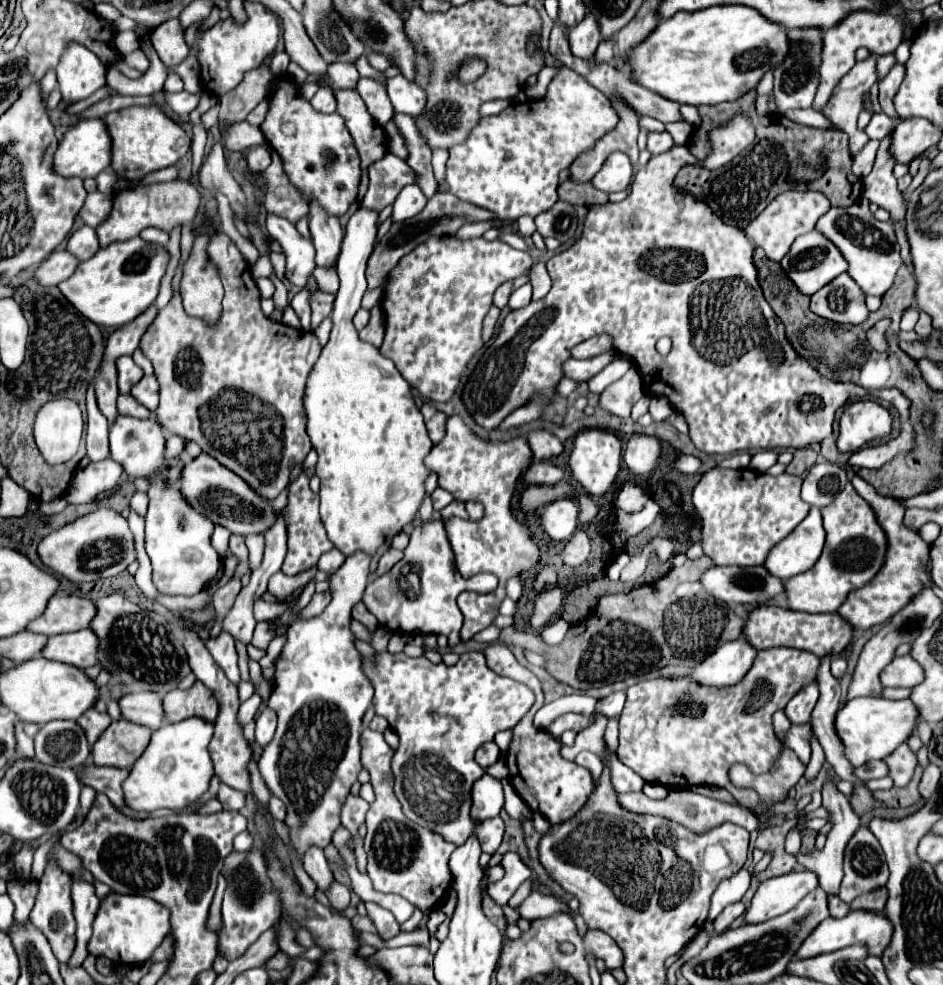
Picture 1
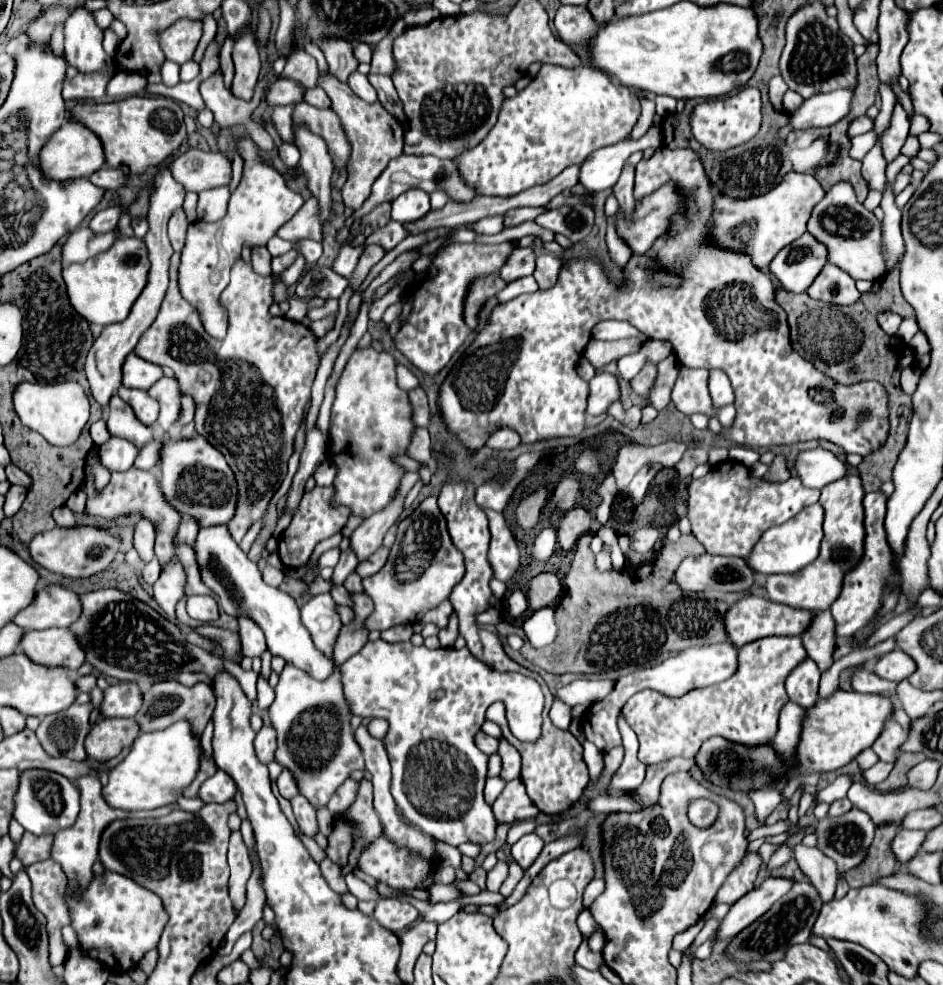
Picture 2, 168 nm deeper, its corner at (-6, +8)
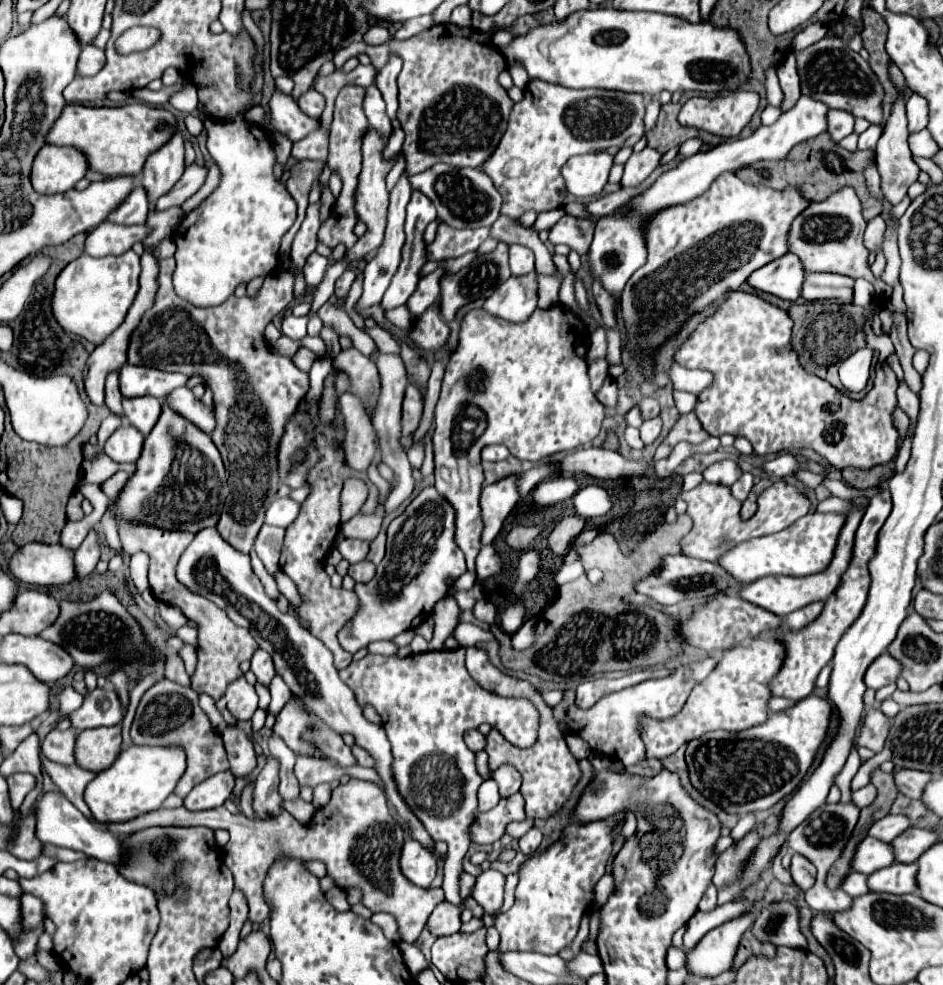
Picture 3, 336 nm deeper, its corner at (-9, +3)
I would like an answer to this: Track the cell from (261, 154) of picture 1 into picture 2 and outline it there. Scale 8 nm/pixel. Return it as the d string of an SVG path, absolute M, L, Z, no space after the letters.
M284 142L284 144L278 148L278 154L280 154L282 162L288 164L290 168L294 168L294 166L298 164L298 160L300 160L300 152L298 152L296 144L290 144L290 142Z

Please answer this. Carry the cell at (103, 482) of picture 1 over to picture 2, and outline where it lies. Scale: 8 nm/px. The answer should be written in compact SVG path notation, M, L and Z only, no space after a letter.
M110 436L110 440L106 440L100 446L102 464L108 470L124 472L124 470L132 468L136 456L138 456L138 448L130 440L124 440L124 438L118 438L118 436Z

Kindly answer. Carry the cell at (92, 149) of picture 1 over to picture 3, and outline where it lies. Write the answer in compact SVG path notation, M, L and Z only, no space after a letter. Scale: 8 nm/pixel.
M45 145L39 151L39 157L35 157L31 183L35 185L35 191L55 195L75 187L75 183L83 179L87 171L87 157L79 149Z

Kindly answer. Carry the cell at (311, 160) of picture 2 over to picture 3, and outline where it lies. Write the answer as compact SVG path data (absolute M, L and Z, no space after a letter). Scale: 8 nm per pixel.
M275 91L269 107L271 107L269 115L273 119L273 127L283 135L287 135L291 141L305 139L309 133L319 129L319 121L313 117L307 117L293 101L291 95L283 95Z

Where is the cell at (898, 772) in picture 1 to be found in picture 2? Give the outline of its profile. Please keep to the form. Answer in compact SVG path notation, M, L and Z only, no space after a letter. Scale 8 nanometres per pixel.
M888 718L888 724L884 726L884 732L880 732L880 736L874 740L872 750L878 754L880 760L894 762L896 756L900 754L900 746L906 740L904 736L908 736L906 730L898 722L894 722L892 718Z

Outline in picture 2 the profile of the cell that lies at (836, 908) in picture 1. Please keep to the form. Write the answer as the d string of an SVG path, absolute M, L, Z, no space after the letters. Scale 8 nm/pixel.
M802 844L794 848L794 860L798 862L802 874L820 892L820 898L824 902L830 902L834 898L834 888L838 882L836 864L828 856L824 856L818 848L808 848Z

